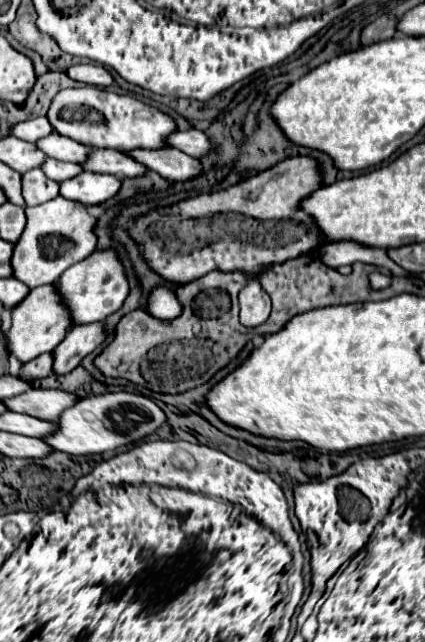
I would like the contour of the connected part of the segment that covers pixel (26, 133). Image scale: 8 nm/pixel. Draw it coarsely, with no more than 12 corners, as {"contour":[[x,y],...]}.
{"contour":[[46,117],[12,127],[14,137],[36,143],[54,129]]}

